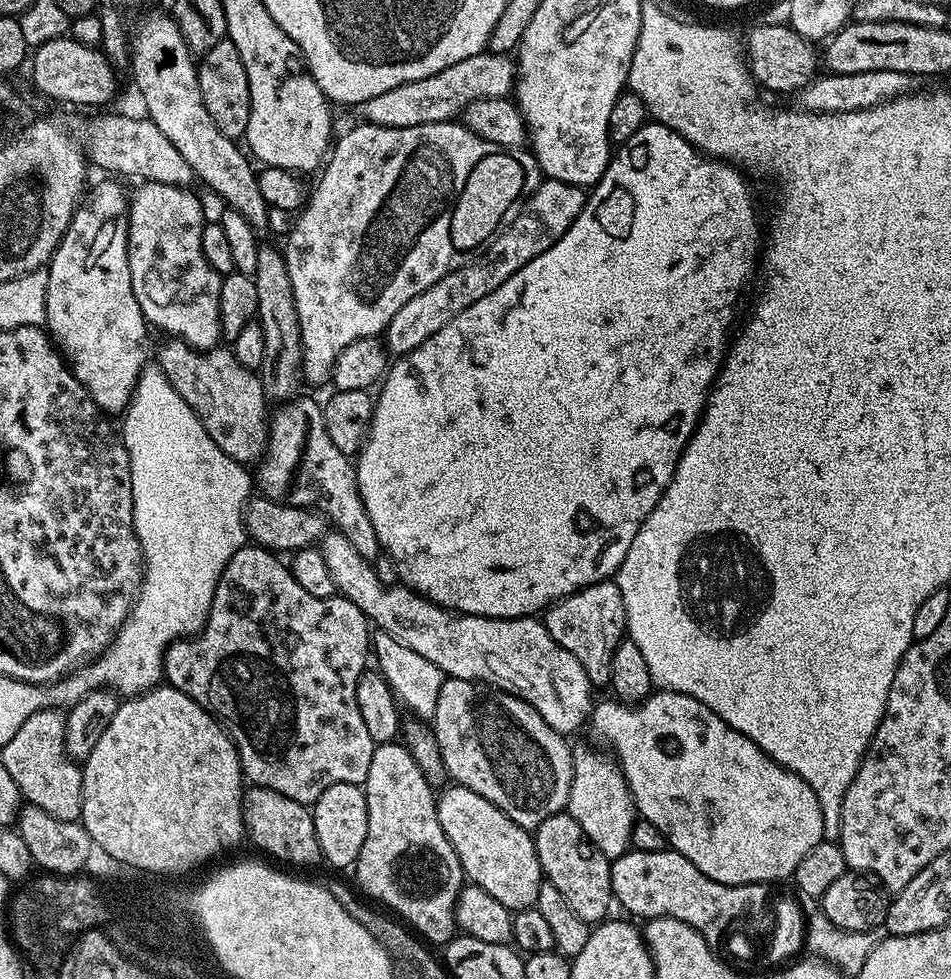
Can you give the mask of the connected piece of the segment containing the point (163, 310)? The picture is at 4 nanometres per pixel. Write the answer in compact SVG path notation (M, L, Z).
M140 182L135 186L137 188L131 189L128 202L128 265L130 266L130 282L134 286L134 298L138 298L138 306L142 310L145 321L153 329L161 328L162 331L168 332L164 334L169 337L185 340L191 348L207 350L217 347L222 340L222 329L220 327L220 281L222 276L221 273L213 270L210 262L206 262L206 254L202 254L202 230L206 223L206 217L204 217L204 208L200 205L199 198L194 193L188 192L192 190L179 184Z

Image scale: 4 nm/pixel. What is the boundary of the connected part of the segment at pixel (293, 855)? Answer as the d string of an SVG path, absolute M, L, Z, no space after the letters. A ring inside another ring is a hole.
M249 787L244 794L244 827L247 839L253 840L273 861L285 860L288 864L320 864L322 857L318 834L314 830L311 811L278 790Z

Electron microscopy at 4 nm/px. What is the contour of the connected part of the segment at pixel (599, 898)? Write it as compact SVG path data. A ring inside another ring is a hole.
M567 810L546 818L546 822L534 829L534 839L543 879L554 885L562 898L566 898L570 910L574 910L574 914L578 914L578 918L585 920L589 926L609 919L611 912L608 911L614 908L611 863L587 837L575 818Z

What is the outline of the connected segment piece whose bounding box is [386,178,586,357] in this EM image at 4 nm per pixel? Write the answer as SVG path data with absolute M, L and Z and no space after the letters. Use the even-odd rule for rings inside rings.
M541 179L539 186L520 207L518 218L501 228L479 255L446 274L446 278L434 282L430 290L422 290L422 294L410 298L410 302L406 302L406 306L402 306L402 310L398 310L394 318L390 318L386 329L386 347L389 353L401 357L422 346L422 342L426 342L430 334L438 334L438 330L442 330L442 326L446 326L446 322L450 322L453 316L466 310L466 306L474 306L478 298L486 298L486 294L490 294L490 290L498 290L498 286L502 286L502 282L506 282L510 274L522 270L526 262L550 250L550 246L554 246L554 242L558 242L558 238L562 238L562 234L570 230L585 199L585 189L570 186L566 182Z

